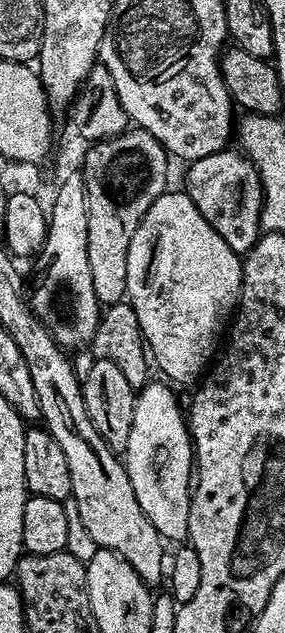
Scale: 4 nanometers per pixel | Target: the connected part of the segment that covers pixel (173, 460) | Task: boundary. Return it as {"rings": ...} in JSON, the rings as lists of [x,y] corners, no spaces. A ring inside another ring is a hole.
{"rings":[[[148,382],[139,389],[130,426],[130,438],[122,459],[128,471],[134,498],[142,506],[142,514],[150,518],[154,530],[168,542],[188,540],[188,515],[192,501],[190,489],[194,484],[194,449],[188,435],[188,422],[169,385]]]}

